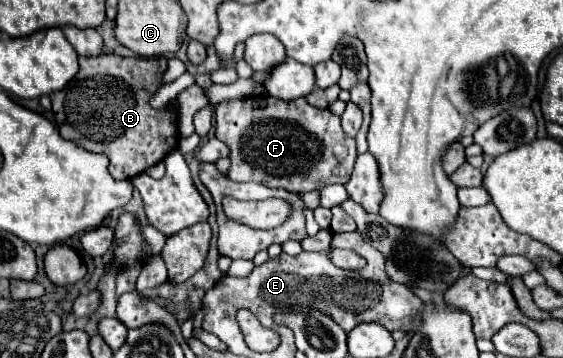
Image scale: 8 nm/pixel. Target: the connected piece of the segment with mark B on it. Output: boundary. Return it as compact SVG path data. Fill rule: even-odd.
M95 56L79 58L79 72L75 78L59 92L51 94L55 124L63 138L77 142L85 150L105 154L111 162L111 176L117 180L129 180L149 166L161 162L169 152L179 146L177 134L177 112L167 106L163 110L153 110L149 106L151 96L161 86L161 76L167 68L165 58L121 58L121 56Z

